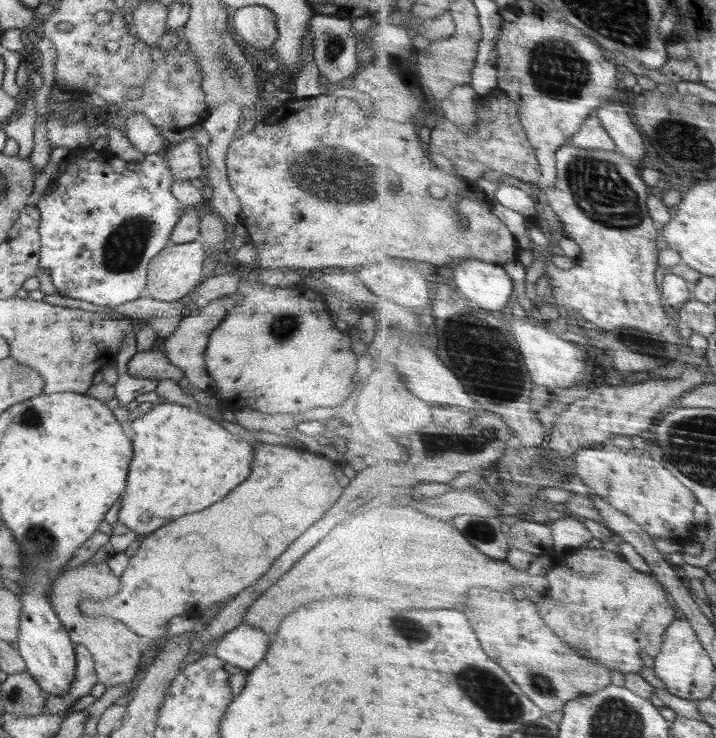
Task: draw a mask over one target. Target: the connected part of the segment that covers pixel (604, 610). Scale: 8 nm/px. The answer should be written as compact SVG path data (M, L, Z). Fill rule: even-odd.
M587 546L576 553L556 555L554 570L547 577L550 590L544 593L540 602L536 602L540 615L546 618L558 636L570 643L570 647L576 647L589 660L600 661L612 670L617 669L624 676L641 673L641 669L645 668L642 660L644 652L654 659L662 653L668 629L680 616L680 609L670 604L669 592L654 574L636 570L623 555L604 548Z

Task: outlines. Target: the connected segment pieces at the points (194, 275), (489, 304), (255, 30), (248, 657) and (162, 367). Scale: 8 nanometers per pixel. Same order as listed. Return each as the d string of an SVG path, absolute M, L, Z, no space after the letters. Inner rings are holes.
M200 240L189 241L185 244L174 243L167 245L163 251L156 254L148 263L145 295L162 302L170 302L192 292L194 285L200 281L206 252L206 248Z
M469 258L453 269L454 279L466 299L488 310L509 306L514 294L514 280L502 264Z
M250 5L236 9L233 32L256 48L272 48L278 38L276 15L268 8Z
M240 623L223 634L216 646L216 659L244 670L252 670L266 654L266 634L260 628Z
M160 348L150 351L137 351L128 362L128 374L134 378L158 379L166 378L179 381L184 378L184 373L178 366L165 358L165 353Z

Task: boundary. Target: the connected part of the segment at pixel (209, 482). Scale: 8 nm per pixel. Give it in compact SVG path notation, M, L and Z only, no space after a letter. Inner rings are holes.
M158 402L148 413L137 413L130 424L134 430L131 439L134 456L130 462L128 484L124 492L124 502L120 503L118 520L137 534L154 532L170 520L212 506L214 502L222 500L234 486L244 482L250 474L254 445L232 434L208 415L190 407L178 403Z

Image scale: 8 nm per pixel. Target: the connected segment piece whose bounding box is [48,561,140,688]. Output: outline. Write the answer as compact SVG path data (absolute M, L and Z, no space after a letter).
M85 561L54 579L48 594L52 609L56 611L56 616L64 625L70 640L75 645L84 645L90 651L97 682L104 684L106 688L137 680L140 636L118 619L106 615L84 614L80 611L80 603L84 600L108 600L110 596L117 594L120 587L120 579L112 573L108 562L88 564L88 561Z

